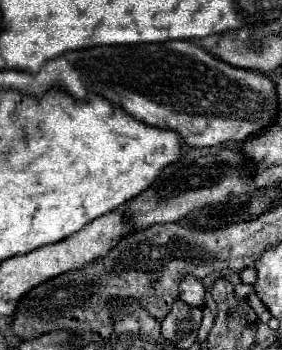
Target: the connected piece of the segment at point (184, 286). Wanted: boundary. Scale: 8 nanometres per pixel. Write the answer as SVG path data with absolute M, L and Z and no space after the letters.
M184 279L180 283L180 299L190 307L204 307L204 285L198 283L198 279Z

